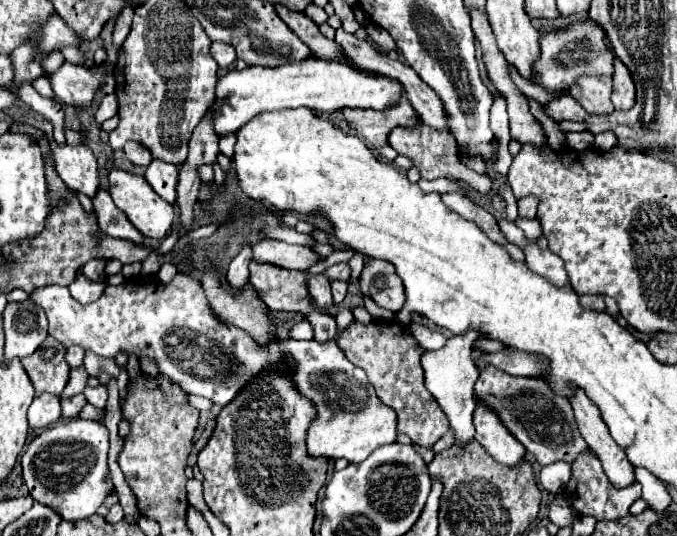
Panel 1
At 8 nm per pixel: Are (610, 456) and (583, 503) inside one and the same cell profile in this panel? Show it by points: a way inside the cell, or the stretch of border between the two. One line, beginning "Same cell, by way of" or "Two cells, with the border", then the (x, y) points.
Two cells, with the border (589, 450), (601, 461), (605, 476), (608, 476), (612, 485), (615, 485), (617, 488), (624, 488), (637, 482)

